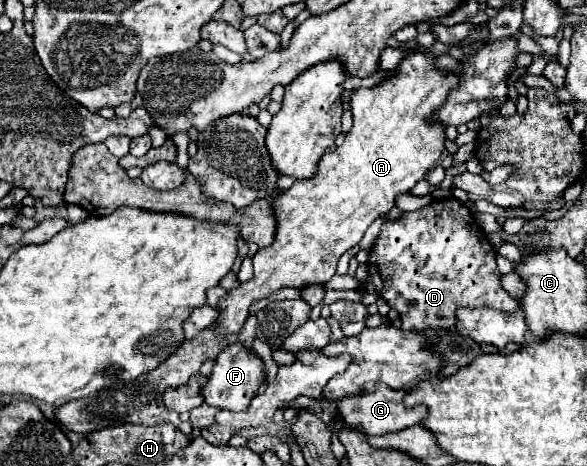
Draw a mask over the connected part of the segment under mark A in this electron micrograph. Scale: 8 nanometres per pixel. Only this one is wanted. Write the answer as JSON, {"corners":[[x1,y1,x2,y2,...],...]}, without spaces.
{"corners":[[416,50,402,58,392,76,352,94,352,130,342,146,320,158,312,178,296,180,292,188,276,198,272,206,278,216,276,240,272,246,256,252,254,278,220,300,220,334,238,332,254,300,266,298,278,288,324,284,336,274,340,256,354,248,366,228,394,206,396,196,410,192,440,160,446,150,446,126,432,116,458,84,460,76,440,70,436,56]]}

